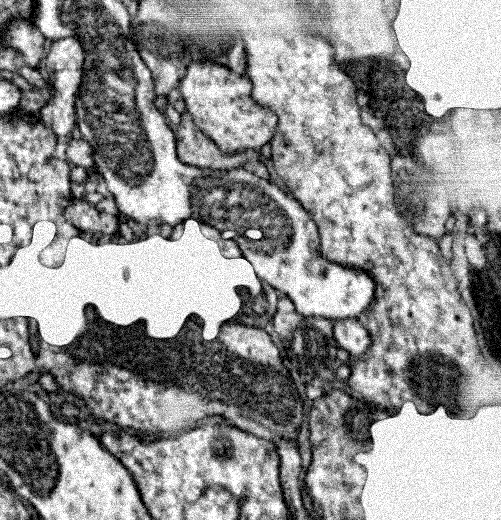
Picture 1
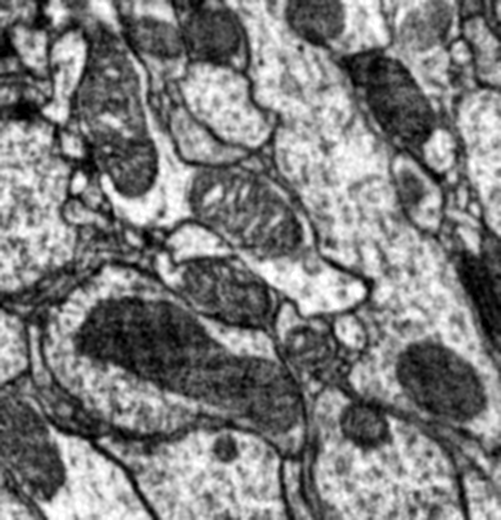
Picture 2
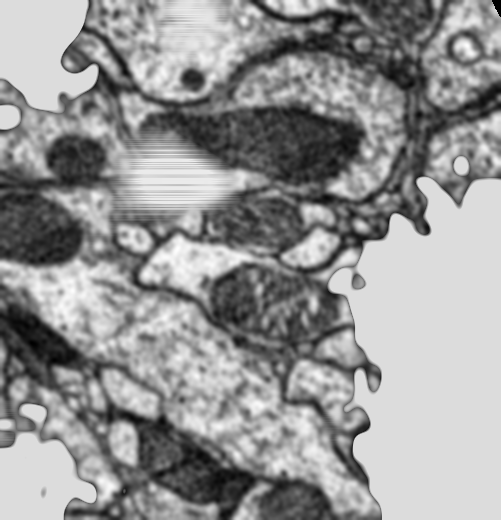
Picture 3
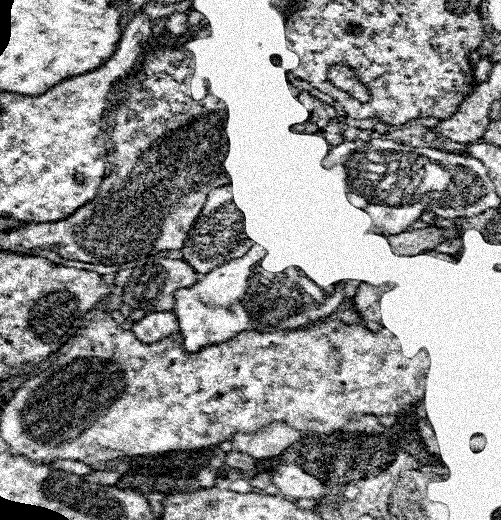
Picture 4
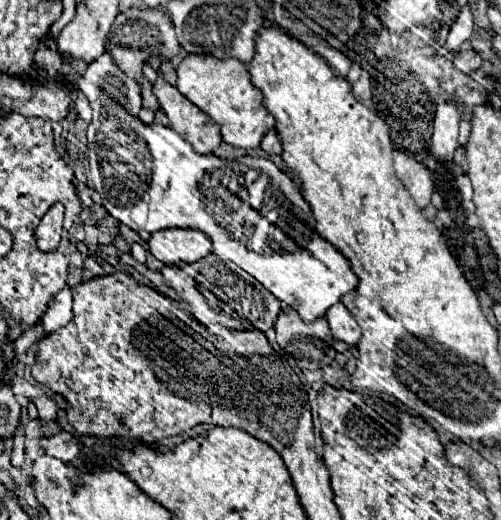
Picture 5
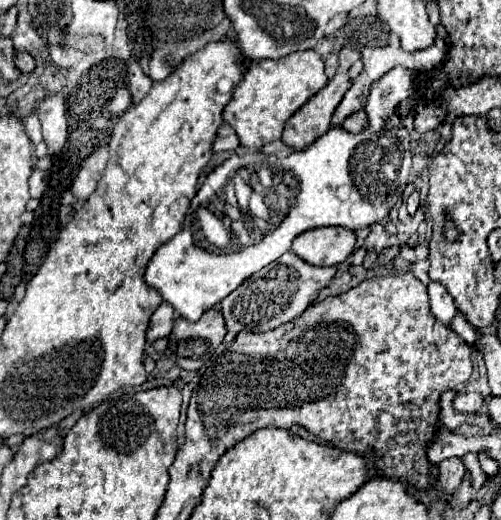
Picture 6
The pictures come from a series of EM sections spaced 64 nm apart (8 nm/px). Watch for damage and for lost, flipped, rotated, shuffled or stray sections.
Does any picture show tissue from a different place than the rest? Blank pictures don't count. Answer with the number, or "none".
none

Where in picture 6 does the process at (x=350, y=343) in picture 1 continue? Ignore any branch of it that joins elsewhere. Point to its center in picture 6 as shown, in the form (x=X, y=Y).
(x=159, y=327)

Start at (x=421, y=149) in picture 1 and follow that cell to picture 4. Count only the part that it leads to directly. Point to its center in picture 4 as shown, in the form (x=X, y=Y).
(x=292, y=480)

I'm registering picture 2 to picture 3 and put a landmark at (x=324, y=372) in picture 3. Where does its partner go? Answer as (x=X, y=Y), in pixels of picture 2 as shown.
(x=230, y=127)

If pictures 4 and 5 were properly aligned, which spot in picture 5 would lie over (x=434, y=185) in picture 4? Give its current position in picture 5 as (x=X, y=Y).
(x=117, y=113)

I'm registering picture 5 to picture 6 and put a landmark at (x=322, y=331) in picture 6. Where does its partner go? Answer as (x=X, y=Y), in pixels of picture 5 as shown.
(x=178, y=331)

